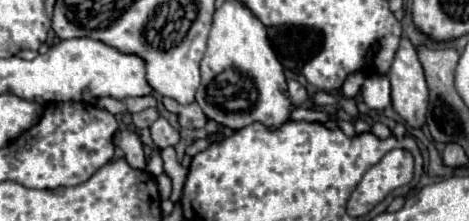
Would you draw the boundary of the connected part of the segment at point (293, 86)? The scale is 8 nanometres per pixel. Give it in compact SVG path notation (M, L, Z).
M289 80L287 82L287 92L289 92L289 98L291 98L293 106L301 106L307 100L307 92L297 80Z

